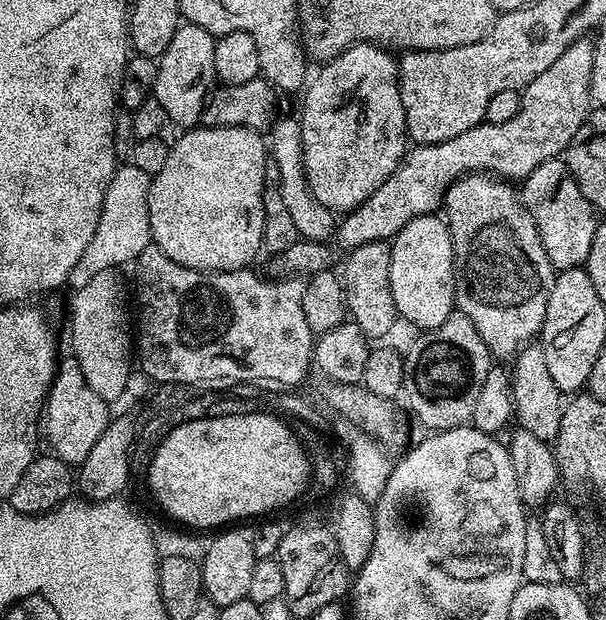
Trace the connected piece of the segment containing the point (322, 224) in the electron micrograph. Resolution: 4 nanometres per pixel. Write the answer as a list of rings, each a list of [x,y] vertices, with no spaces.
[[[280,117],[270,127],[267,136],[267,148],[274,166],[280,172],[280,192],[283,204],[288,206],[291,220],[294,221],[298,237],[304,241],[325,242],[335,232],[335,216],[325,205],[315,200],[306,182],[305,165],[302,160],[302,130],[300,121],[296,118]]]

